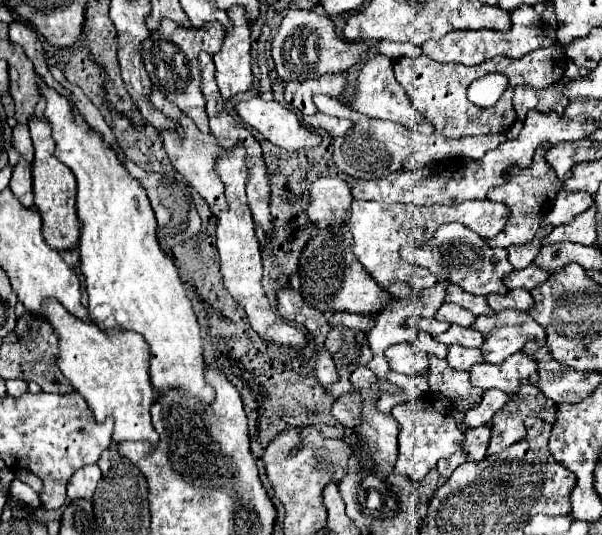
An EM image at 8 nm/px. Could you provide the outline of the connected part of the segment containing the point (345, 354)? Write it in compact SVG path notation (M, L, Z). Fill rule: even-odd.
M331 328L329 336L325 340L325 346L329 348L337 368L339 368L339 382L329 386L329 394L333 398L339 398L341 394L349 392L353 388L353 384L349 382L351 372L355 370L357 364L369 364L373 354L369 350L369 342L367 342L367 334L361 330L353 330L353 328Z

